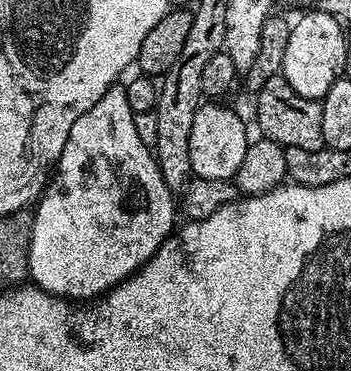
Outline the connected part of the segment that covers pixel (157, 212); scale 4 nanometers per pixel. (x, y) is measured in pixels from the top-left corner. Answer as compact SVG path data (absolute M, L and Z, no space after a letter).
M115 85L106 90L104 97L100 97L100 101L96 101L96 105L92 105L92 109L88 109L88 113L84 113L84 117L76 120L76 125L72 125L72 133L68 133L68 141L64 141L64 149L53 168L52 178L47 182L37 200L30 220L30 244L26 253L26 269L29 282L40 288L41 291L46 291L50 295L57 295L60 299L93 301L112 290L118 283L125 281L129 275L135 275L156 254L162 242L175 230L175 192L171 191L170 186L164 181L158 168L158 160L154 158L153 150L146 147L144 141L140 141L140 133L136 133L135 114L132 105L129 104L127 88L122 85Z

